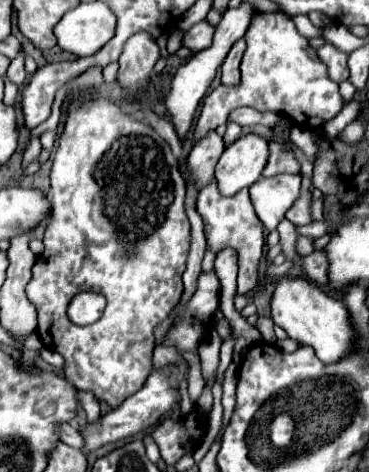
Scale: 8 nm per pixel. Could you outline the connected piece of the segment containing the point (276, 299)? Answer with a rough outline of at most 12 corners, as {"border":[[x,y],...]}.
{"border":[[277,277],[271,319],[323,363],[347,355],[343,303],[305,277]]}

